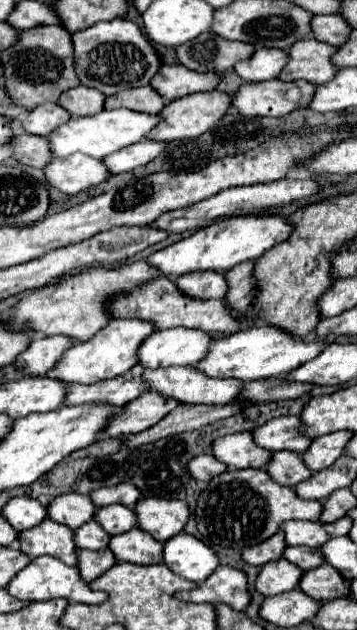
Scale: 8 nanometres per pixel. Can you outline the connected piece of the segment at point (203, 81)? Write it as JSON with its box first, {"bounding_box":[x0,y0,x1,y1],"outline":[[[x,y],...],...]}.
{"bounding_box":[150,64,218,100],"outline":[[[182,64],[162,66],[160,72],[150,80],[150,86],[162,94],[164,100],[176,100],[194,92],[210,92],[216,88],[218,74],[200,74]]]}

